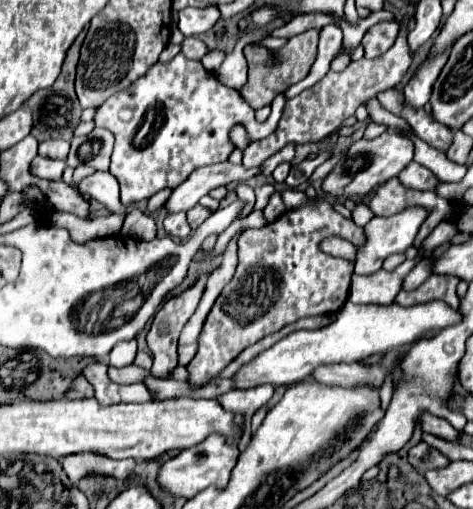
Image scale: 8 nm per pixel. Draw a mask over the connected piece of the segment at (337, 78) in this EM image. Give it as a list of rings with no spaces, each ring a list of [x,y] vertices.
[[[407,23],[401,25],[401,35],[397,37],[395,45],[385,55],[381,55],[377,59],[363,57],[359,61],[351,61],[347,65],[347,69],[341,73],[329,71],[319,83],[305,89],[295,99],[289,99],[285,103],[285,109],[283,109],[283,115],[279,119],[279,127],[275,129],[275,133],[259,143],[251,143],[251,147],[245,149],[243,167],[247,167],[247,169],[259,167],[265,159],[275,155],[277,151],[281,151],[289,143],[305,145],[305,143],[317,143],[317,141],[325,139],[345,119],[349,119],[363,101],[375,97],[379,91],[393,89],[403,79],[403,75],[407,73],[407,69],[411,65],[411,53],[409,53],[405,35],[407,35]]]

